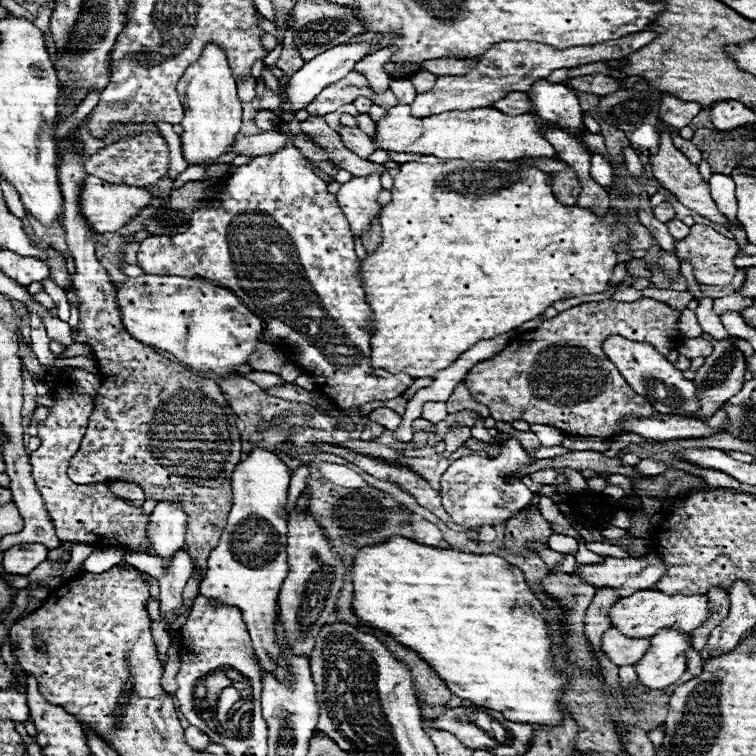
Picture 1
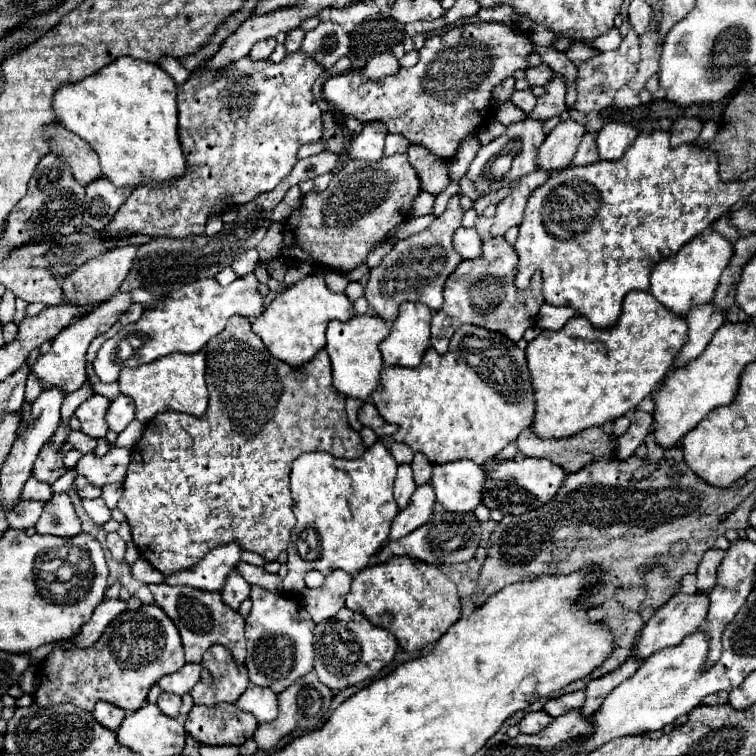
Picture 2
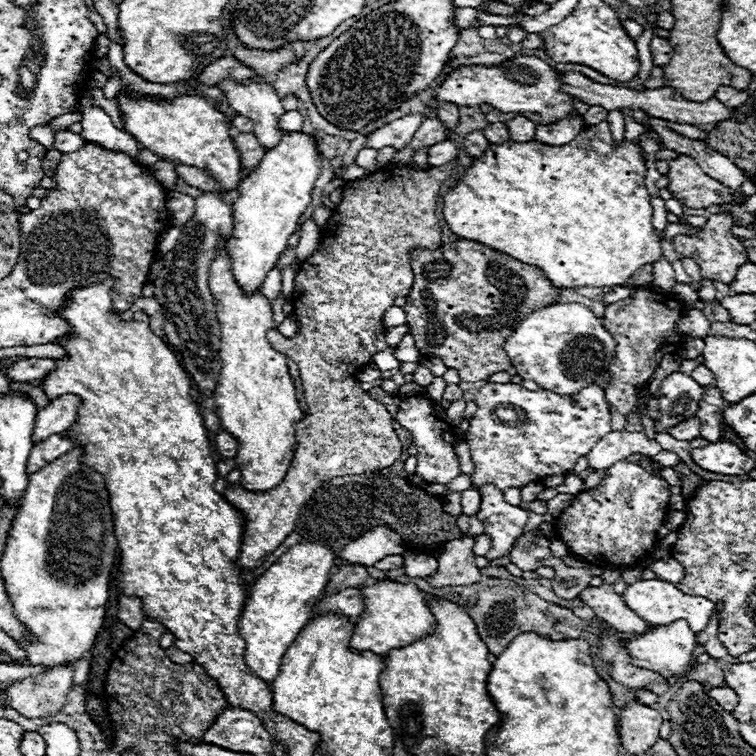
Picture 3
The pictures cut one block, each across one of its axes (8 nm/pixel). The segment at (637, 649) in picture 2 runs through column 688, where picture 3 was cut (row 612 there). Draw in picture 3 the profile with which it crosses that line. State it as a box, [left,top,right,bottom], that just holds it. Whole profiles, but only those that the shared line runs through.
[578,584,648,634]

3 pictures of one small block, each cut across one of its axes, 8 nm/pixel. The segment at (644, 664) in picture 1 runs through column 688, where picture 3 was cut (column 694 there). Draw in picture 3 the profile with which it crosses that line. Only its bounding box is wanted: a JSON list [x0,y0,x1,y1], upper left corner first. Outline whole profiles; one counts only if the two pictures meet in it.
[622,620,696,678]

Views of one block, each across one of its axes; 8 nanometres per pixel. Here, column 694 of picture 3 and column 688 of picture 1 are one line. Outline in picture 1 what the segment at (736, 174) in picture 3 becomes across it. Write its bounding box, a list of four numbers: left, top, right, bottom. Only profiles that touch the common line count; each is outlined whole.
[670,128,702,164]

